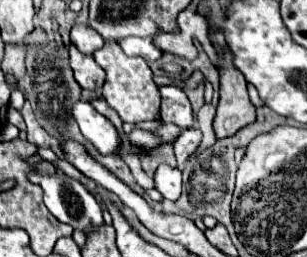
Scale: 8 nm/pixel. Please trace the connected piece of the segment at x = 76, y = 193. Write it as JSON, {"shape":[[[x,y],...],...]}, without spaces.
{"shape":[[[31,173],[31,181],[43,187],[43,201],[47,209],[61,221],[87,233],[91,227],[103,225],[103,213],[95,197],[75,179],[65,173],[39,175]]]}

